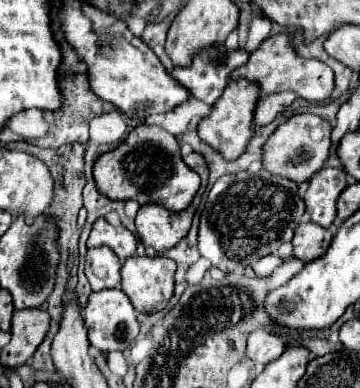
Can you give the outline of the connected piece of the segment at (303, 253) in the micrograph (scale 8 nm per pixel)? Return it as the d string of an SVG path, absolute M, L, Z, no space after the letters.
M308 221L308 223L300 223L294 231L294 239L292 239L292 245L294 245L294 257L304 261L304 263L310 263L314 259L318 259L332 243L332 231L330 229L324 229L324 227L318 227L316 223Z

